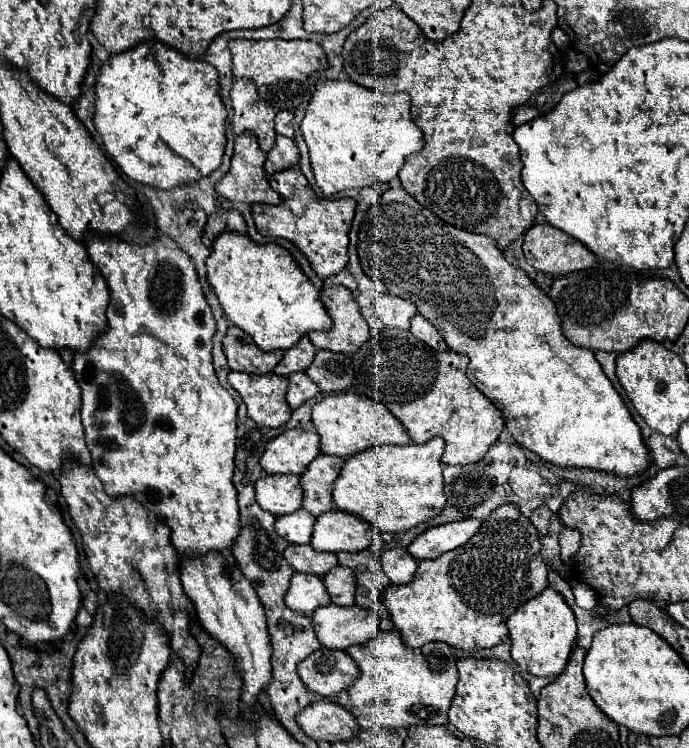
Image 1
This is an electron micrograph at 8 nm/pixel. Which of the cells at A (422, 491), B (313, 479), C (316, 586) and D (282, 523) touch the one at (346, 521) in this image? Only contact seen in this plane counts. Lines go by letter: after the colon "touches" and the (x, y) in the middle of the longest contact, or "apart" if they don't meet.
A: touches (355, 515)
B: touches (325, 512)
C: apart
D: touches (312, 529)

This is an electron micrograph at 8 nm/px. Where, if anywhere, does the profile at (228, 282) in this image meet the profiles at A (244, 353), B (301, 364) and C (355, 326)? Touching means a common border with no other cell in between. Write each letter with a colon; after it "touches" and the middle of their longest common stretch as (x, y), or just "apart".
A: touches (254, 341)
B: touches (297, 342)
C: touches (327, 313)

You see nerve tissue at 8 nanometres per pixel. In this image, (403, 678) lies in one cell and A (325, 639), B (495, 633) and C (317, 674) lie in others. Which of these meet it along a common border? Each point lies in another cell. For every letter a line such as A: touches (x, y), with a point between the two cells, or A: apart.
A: touches (363, 643)
B: touches (424, 643)
C: touches (354, 660)

